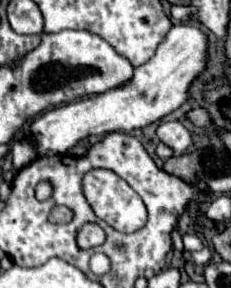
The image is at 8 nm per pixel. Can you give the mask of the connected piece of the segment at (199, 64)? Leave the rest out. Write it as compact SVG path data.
M179 24L169 30L157 52L145 64L133 68L131 80L111 88L109 92L75 100L41 114L29 128L31 140L37 144L39 156L65 154L79 140L89 136L105 136L111 132L129 132L133 128L149 126L163 116L177 110L185 98L189 84L205 70L207 64L207 36L191 26Z

